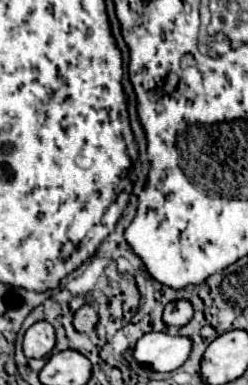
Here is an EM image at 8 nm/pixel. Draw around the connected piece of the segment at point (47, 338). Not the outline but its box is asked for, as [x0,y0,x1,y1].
[24,322,56,358]

